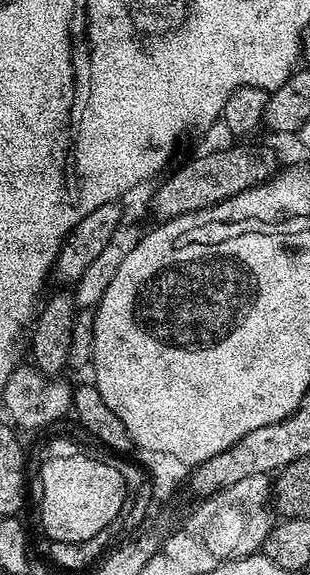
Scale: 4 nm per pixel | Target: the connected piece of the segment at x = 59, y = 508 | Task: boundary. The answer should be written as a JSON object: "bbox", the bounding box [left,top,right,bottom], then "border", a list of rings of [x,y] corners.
{"bbox":[39,452,128,542],"border":[[[84,452],[61,455],[57,459],[47,458],[44,461],[43,471],[39,474],[39,486],[43,495],[39,498],[39,522],[48,535],[50,541],[80,542],[89,540],[121,512],[121,504],[127,499],[128,491],[117,468],[111,466],[110,461],[102,462],[99,458],[90,458]]]}

